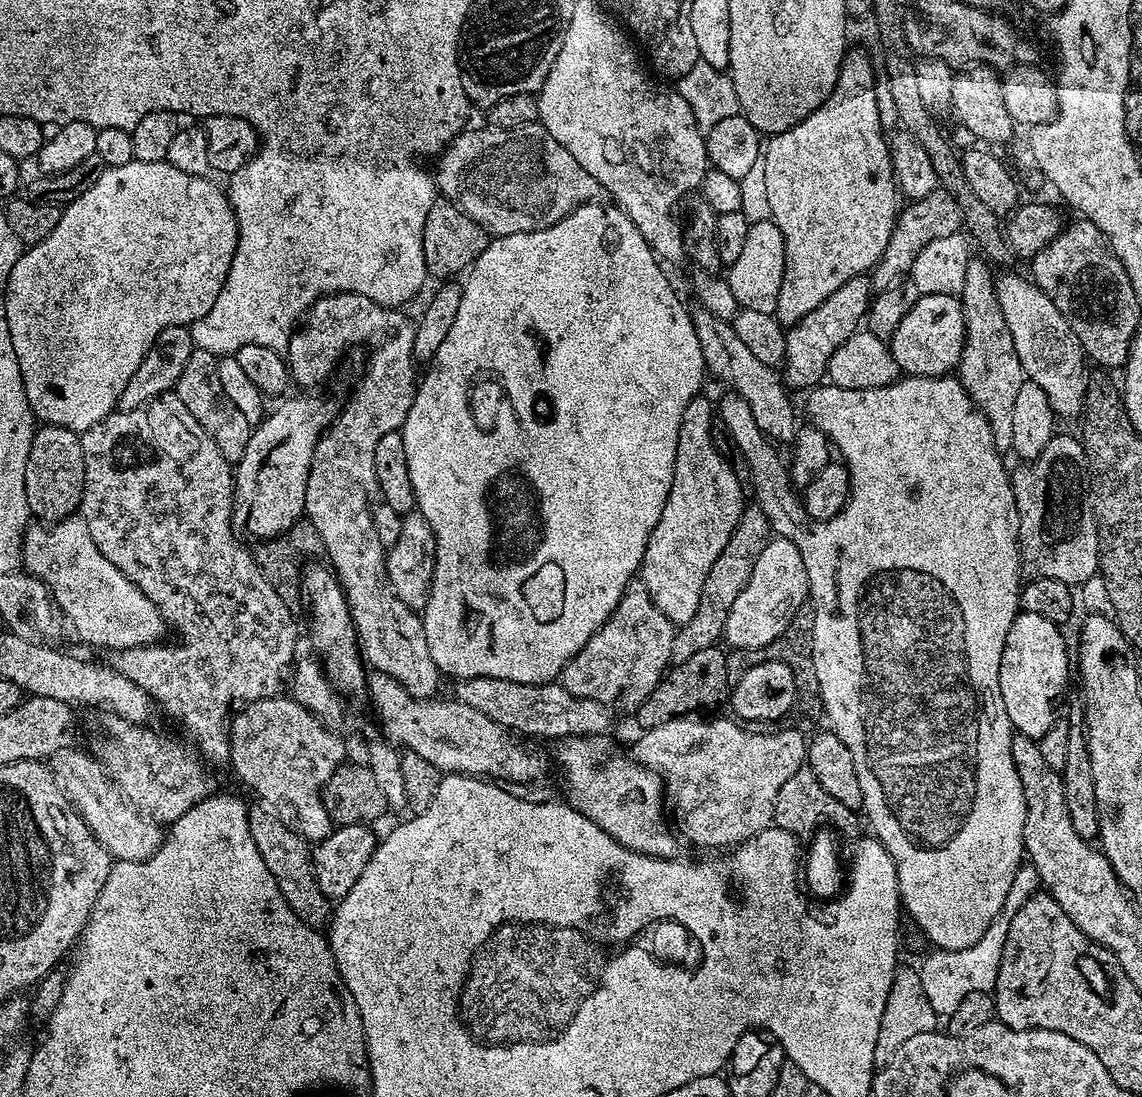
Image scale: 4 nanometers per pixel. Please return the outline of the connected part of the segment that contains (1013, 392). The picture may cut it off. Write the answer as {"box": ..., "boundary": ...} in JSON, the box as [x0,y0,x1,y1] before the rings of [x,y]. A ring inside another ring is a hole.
{"box":[958,259,1026,450],"boundary":[[[983,259],[980,260],[970,260],[965,285],[958,295],[964,313],[964,350],[958,365],[958,379],[986,422],[990,422],[997,448],[1008,450],[1014,438],[1014,401],[1026,377],[1022,362],[1018,362],[1018,350],[1014,350],[1014,338],[1010,338],[1010,326],[1006,326],[1002,306],[998,304],[994,272],[987,268],[989,265]]]}

